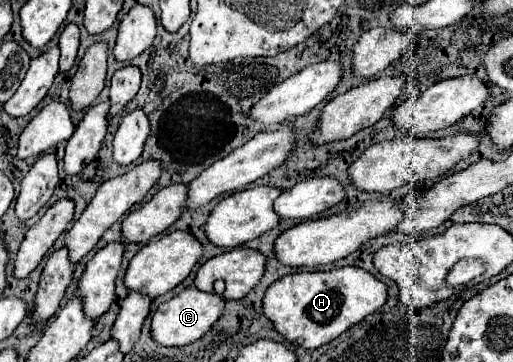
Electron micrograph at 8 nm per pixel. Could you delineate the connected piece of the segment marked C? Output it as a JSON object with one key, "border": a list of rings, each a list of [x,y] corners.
{"border":[[[216,282],[212,294],[204,294],[194,286],[190,286],[182,290],[178,296],[174,296],[172,300],[160,304],[152,316],[152,326],[150,326],[152,340],[160,346],[186,346],[202,338],[222,314],[222,308],[226,304],[222,292],[224,292],[224,282]]]}

